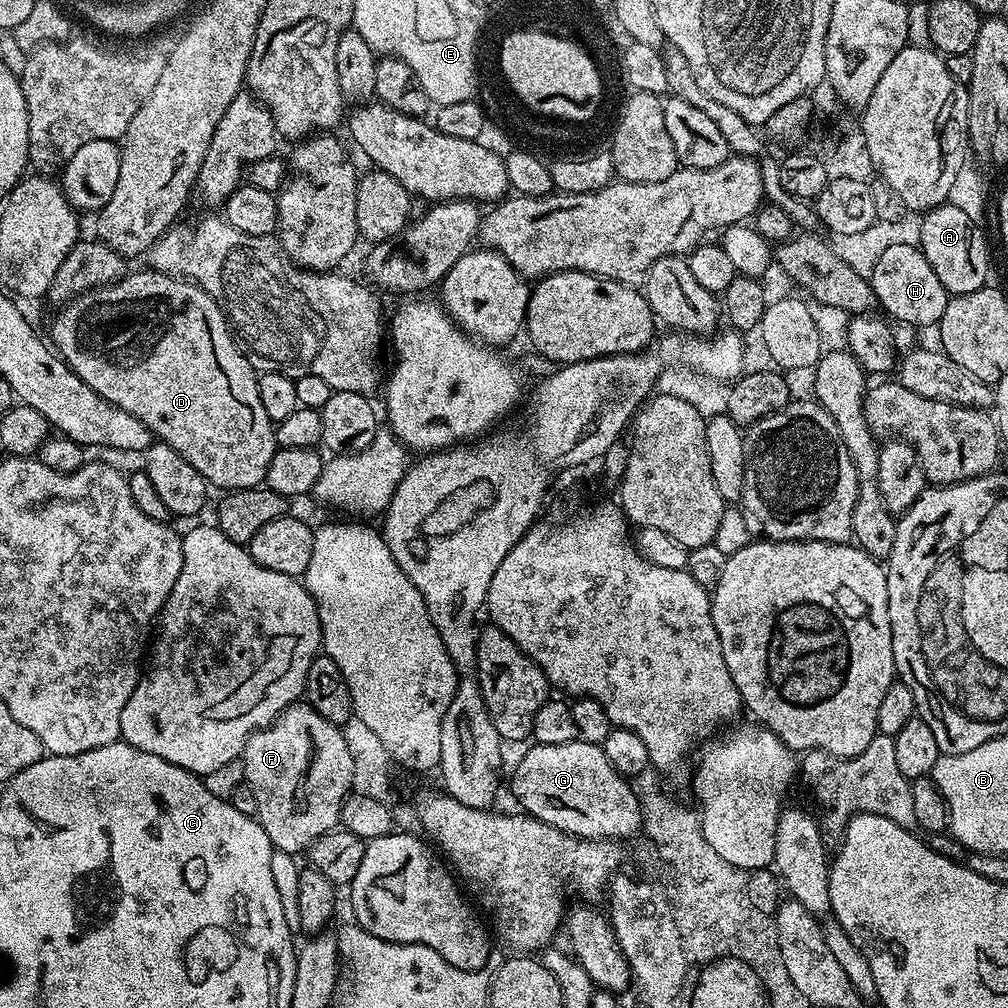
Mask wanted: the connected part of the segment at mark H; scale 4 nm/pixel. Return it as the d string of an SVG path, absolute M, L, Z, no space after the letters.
M915 244L890 246L890 250L884 251L882 258L878 258L878 266L874 266L870 283L877 305L881 309L884 307L883 311L893 321L901 320L902 323L913 324L916 328L939 325L950 299L942 282L938 282L938 274L934 274L930 262L926 262L923 252Z

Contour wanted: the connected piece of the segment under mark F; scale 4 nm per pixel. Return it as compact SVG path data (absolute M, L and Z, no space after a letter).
M307 702L291 704L273 724L253 732L244 742L242 759L244 783L254 790L254 802L258 802L255 817L262 830L266 830L275 851L303 853L322 834L333 831L341 823L344 799L352 792L352 779L356 775L354 758L346 746L341 725L326 722Z

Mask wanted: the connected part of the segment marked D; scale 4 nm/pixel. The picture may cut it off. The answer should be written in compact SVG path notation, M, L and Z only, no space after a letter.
M129 271L128 275L122 277L118 283L96 288L85 296L77 296L74 302L63 305L57 311L60 313L52 320L51 347L58 353L60 359L74 370L74 374L78 374L78 378L82 378L82 382L90 386L90 390L106 398L106 402L110 402L116 408L126 410L126 414L134 414L134 418L138 418L138 422L146 425L159 443L174 446L174 450L178 450L178 454L182 454L182 458L186 458L186 462L190 462L190 466L194 466L194 470L198 470L198 474L202 474L202 478L207 480L213 489L261 487L267 481L268 467L278 447L276 430L272 420L266 418L262 397L258 394L256 381L258 373L250 366L250 362L244 357L244 351L237 344L228 317L224 315L218 302L214 302L214 298L210 298L206 290L202 290L191 280L186 280L183 276L168 276L164 272L143 271Z

